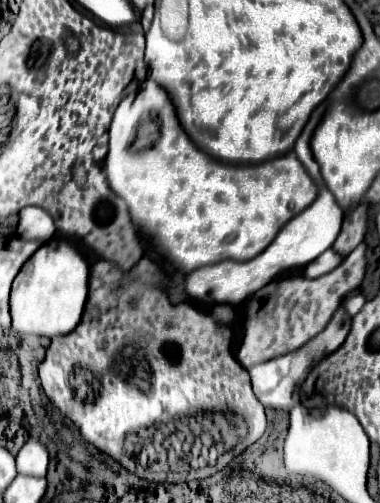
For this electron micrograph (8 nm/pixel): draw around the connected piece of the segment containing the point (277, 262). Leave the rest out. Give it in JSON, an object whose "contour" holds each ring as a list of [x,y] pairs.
{"contour":[[[306,124],[302,134],[298,136],[296,144],[294,144],[294,152],[298,156],[298,160],[304,164],[306,172],[312,176],[312,180],[318,186],[318,196],[314,198],[314,202],[302,210],[300,214],[296,214],[286,226],[282,226],[282,230],[276,234],[276,238],[272,240],[272,244],[260,252],[256,258],[248,260],[248,262],[236,262],[236,260],[224,260],[218,262],[214,266],[206,266],[206,268],[198,268],[194,270],[188,278],[186,278],[186,292],[202,302],[210,302],[210,304],[240,304],[246,296],[250,296],[252,292],[260,290],[262,286],[266,286],[274,276],[290,270],[290,268],[302,268],[308,262],[312,262],[314,258],[318,258],[324,250],[328,250],[338,232],[340,232],[340,224],[342,224],[342,210],[338,208],[334,196],[330,194],[330,190],[324,186],[324,180],[318,172],[318,164],[312,158],[310,152],[310,136],[314,132],[316,124]]]}

